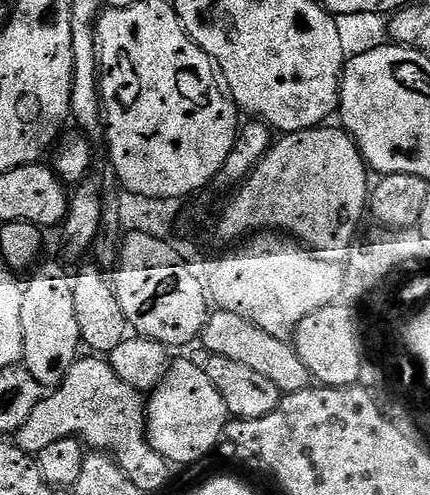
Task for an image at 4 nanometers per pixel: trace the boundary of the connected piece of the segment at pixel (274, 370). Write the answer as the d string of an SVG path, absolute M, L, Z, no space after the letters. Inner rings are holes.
M217 308L210 313L209 319L205 322L201 344L209 350L207 352L210 355L223 356L225 359L238 361L239 364L254 369L275 384L284 395L308 389L311 375L296 349L288 341L263 332L263 328L251 324L234 310Z

